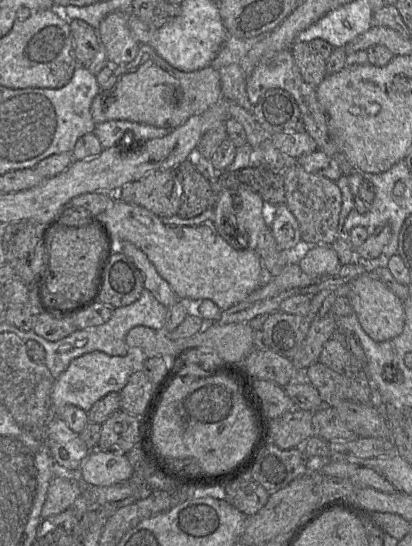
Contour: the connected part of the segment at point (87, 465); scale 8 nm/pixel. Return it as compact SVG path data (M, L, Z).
M91 450L80 467L81 478L88 484L105 487L129 480L133 474L125 454Z

